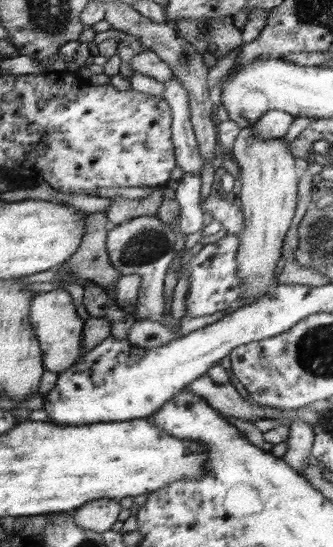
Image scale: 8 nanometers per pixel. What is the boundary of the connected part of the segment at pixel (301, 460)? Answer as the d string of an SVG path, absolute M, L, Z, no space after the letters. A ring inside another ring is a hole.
M296 418L291 421L289 428L290 435L286 441L288 450L286 450L282 459L303 475L303 471L306 468L312 467L312 465L306 464L306 458L313 449L315 433L308 422Z

